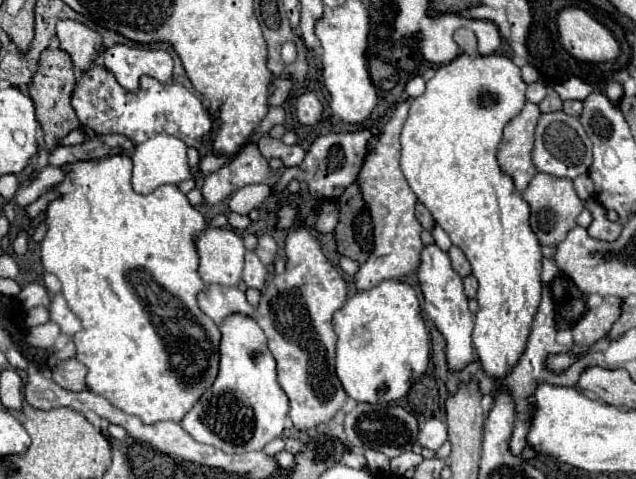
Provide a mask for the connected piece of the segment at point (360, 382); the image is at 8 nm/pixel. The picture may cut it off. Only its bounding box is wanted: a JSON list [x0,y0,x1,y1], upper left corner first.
[332,281,430,405]

